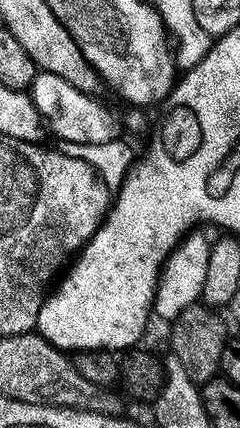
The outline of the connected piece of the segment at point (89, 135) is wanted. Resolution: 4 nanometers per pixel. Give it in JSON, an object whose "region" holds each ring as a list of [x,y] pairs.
{"region":[[[37,72],[30,88],[32,102],[46,122],[47,128],[60,136],[61,142],[69,141],[79,145],[90,143],[106,143],[117,140],[116,117],[91,93],[78,91],[78,87],[70,87],[66,79],[58,79],[58,75]]]}

